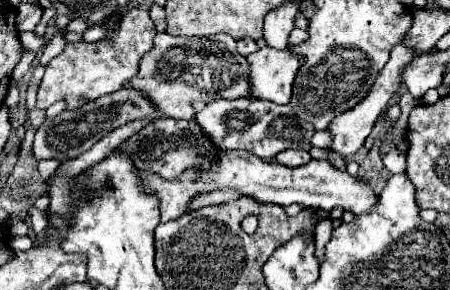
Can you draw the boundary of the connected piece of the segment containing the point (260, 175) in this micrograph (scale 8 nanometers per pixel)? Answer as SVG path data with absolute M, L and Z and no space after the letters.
M219 150L219 160L209 170L195 168L185 170L179 178L167 182L159 178L155 172L141 172L141 186L145 194L155 194L161 204L161 222L175 220L183 216L191 204L191 200L205 192L215 190L237 190L239 196L253 198L259 204L301 204L305 208L323 208L333 210L335 206L343 206L345 210L353 210L353 214L365 214L375 208L377 194L369 184L359 180L357 176L349 176L345 170L333 168L327 160L311 160L305 166L287 168L277 162L265 162L255 158L255 154L247 154L243 150Z

